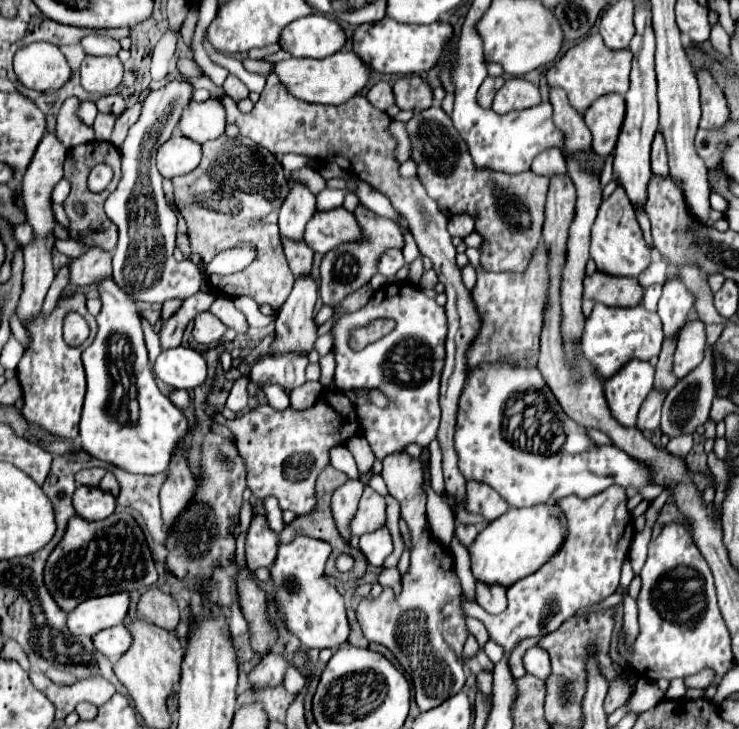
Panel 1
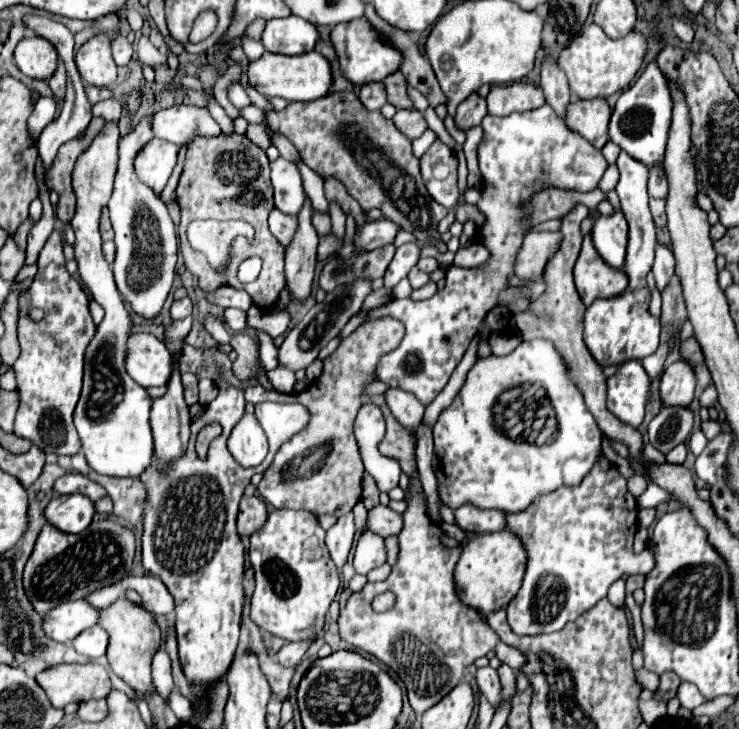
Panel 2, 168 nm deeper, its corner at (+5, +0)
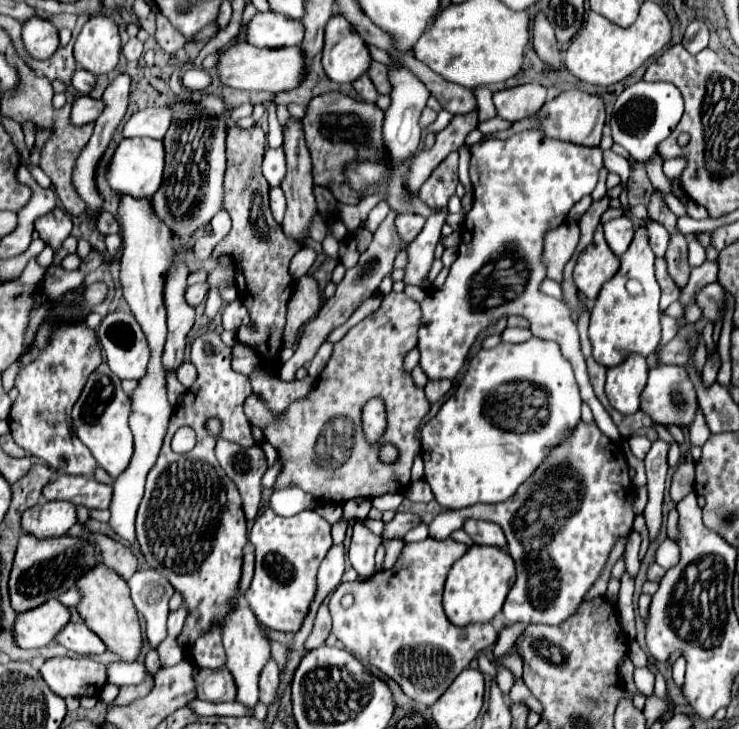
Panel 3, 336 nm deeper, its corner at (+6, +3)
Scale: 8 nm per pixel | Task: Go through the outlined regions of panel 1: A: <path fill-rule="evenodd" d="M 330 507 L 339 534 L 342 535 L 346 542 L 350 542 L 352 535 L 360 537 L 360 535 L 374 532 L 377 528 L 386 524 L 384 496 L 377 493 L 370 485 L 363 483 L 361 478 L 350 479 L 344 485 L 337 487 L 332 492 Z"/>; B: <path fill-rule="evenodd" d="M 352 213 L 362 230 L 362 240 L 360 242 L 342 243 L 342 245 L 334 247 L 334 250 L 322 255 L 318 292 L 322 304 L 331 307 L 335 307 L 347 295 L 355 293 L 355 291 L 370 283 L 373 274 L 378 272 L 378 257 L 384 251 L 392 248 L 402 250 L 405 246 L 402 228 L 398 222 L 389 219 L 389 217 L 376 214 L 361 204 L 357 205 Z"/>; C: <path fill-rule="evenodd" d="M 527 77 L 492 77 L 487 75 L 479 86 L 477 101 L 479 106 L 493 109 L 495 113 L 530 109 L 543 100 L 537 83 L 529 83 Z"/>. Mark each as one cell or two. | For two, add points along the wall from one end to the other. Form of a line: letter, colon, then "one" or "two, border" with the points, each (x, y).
A: two, border (366, 485), (362, 490), (354, 510), (354, 515), (349, 522), (351, 535)
B: one
C: two, border (505, 77), (503, 84), (493, 95), (490, 108)

